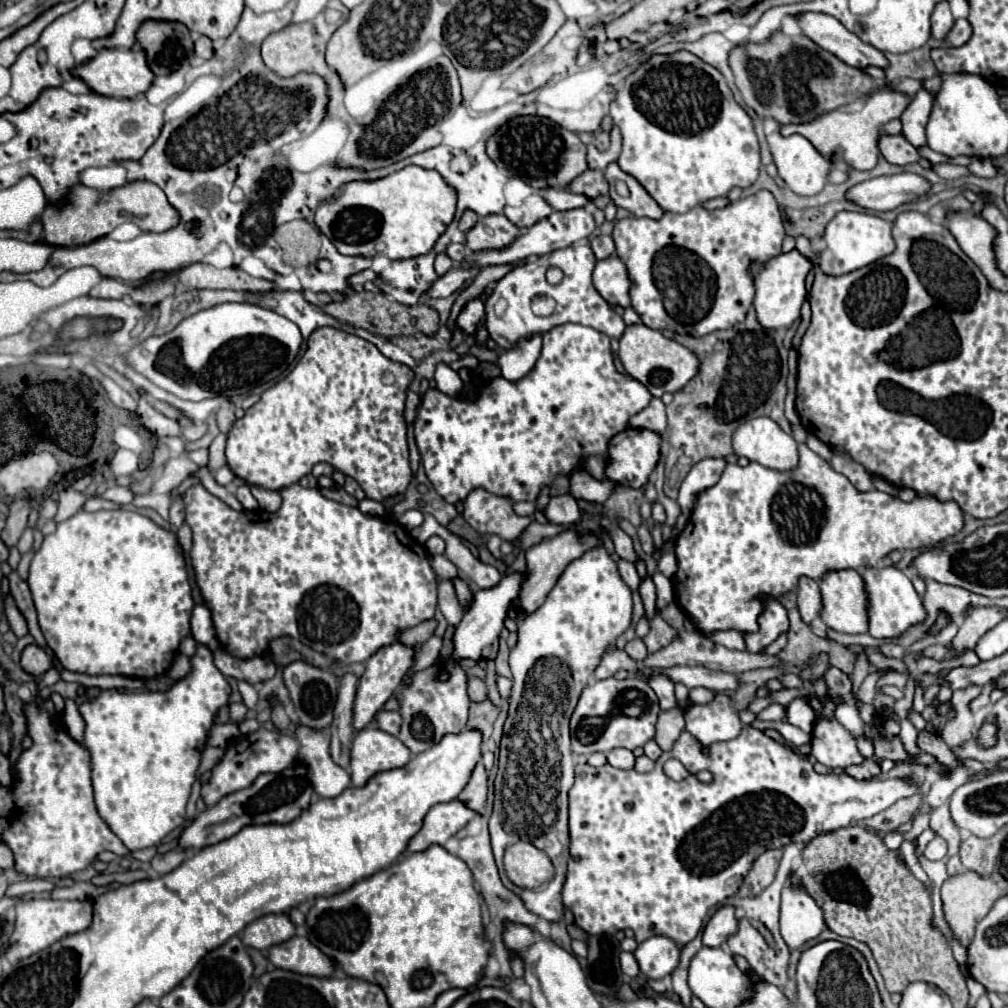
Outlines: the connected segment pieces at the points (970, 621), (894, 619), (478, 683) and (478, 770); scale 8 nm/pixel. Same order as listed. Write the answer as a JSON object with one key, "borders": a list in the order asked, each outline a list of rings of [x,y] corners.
{"borders":[[[[973,610],[965,618],[965,622],[959,628],[959,632],[955,634],[955,638],[951,642],[947,642],[947,648],[957,654],[963,654],[965,650],[973,650],[977,640],[1005,618],[1007,618],[1005,610]]],[[[865,568],[863,580],[869,594],[869,634],[873,638],[899,638],[907,628],[925,622],[927,612],[907,574],[889,568]]],[[[471,678],[469,680],[469,698],[471,702],[483,702],[487,700],[487,690],[485,690],[485,682],[479,678]]],[[[479,762],[467,782],[467,786],[461,790],[461,794],[457,796],[459,802],[463,802],[467,808],[481,812],[485,808],[485,798],[487,798],[487,776],[485,776],[485,768]]]]}

